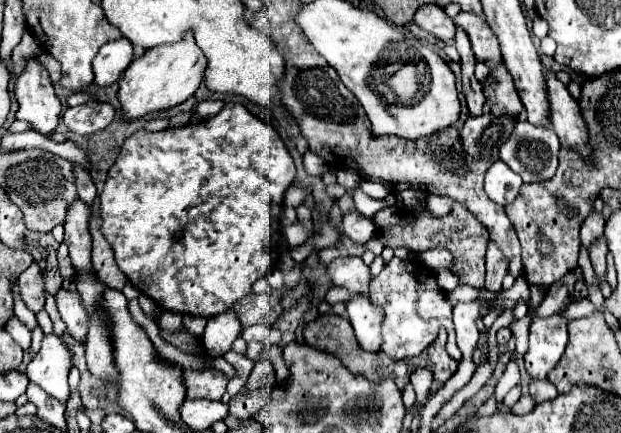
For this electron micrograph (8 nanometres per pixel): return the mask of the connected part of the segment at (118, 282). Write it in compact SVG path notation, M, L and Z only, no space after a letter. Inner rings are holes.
M91 217L91 223L89 223L89 231L93 235L93 267L95 267L95 273L99 275L99 279L113 287L113 289L123 289L125 283L127 283L127 277L119 271L119 267L115 265L115 259L113 259L113 249L111 245L105 241L105 237L101 235L99 231L99 225L101 225L101 219L97 217Z

